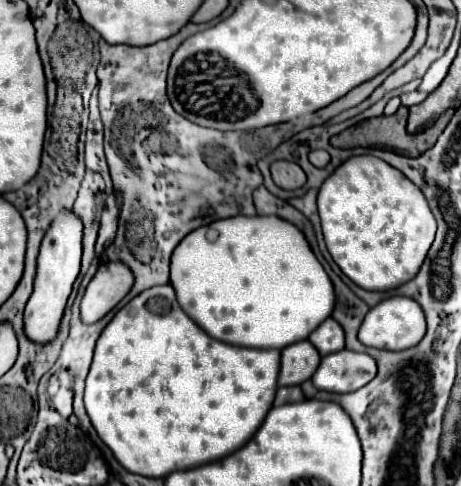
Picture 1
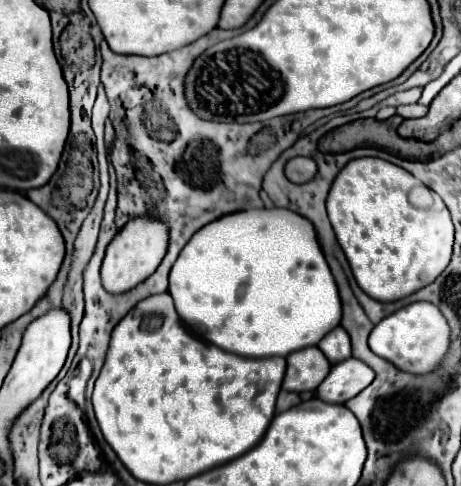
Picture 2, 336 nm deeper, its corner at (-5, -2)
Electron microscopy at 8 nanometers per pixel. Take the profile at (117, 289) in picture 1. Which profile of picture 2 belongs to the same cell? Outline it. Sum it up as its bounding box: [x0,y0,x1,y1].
[100,219,168,293]

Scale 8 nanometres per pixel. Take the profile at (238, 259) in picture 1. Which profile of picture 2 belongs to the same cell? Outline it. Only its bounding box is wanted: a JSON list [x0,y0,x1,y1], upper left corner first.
[168,209,342,357]

